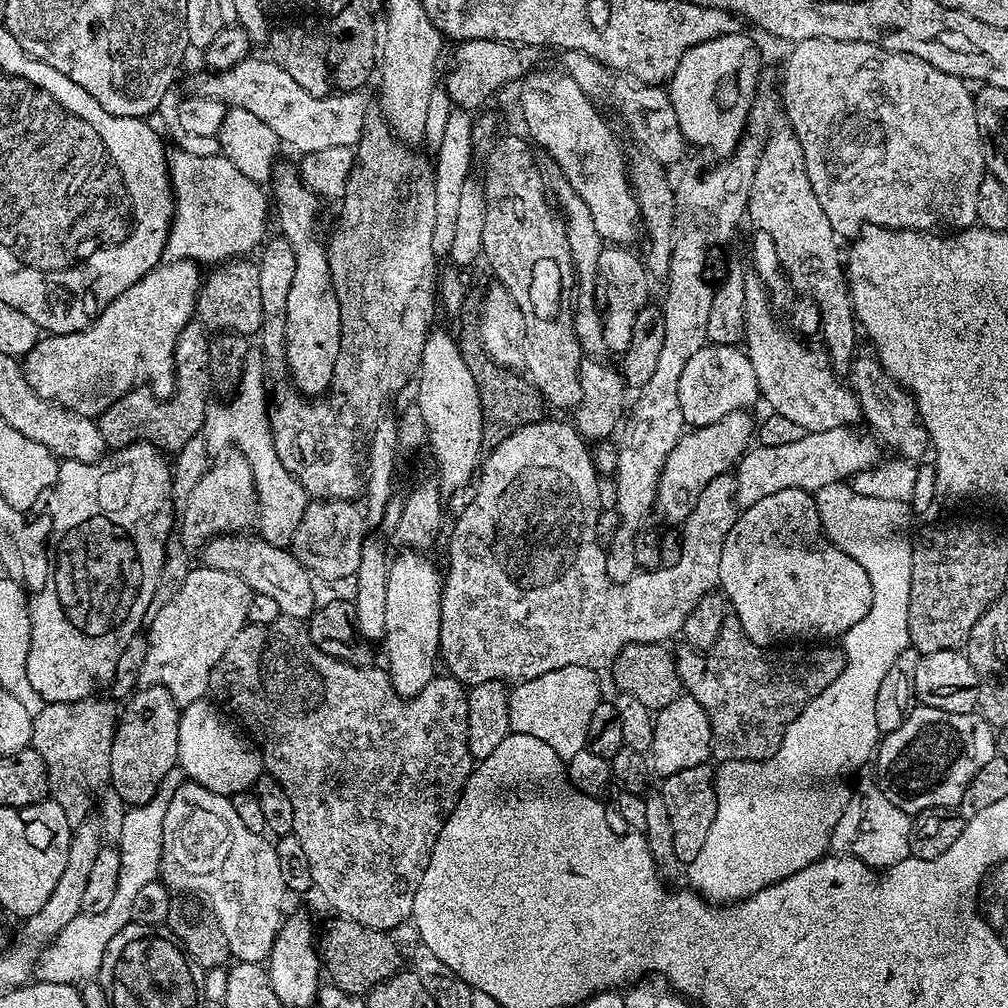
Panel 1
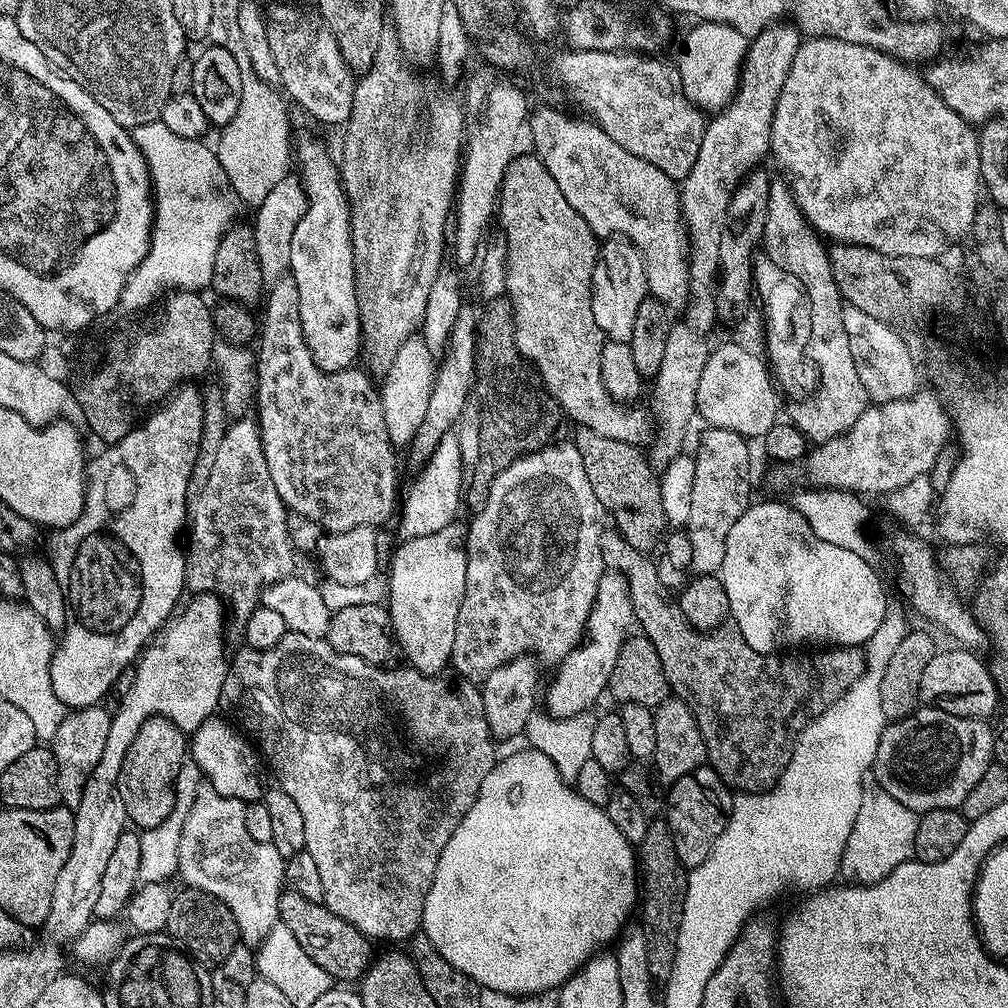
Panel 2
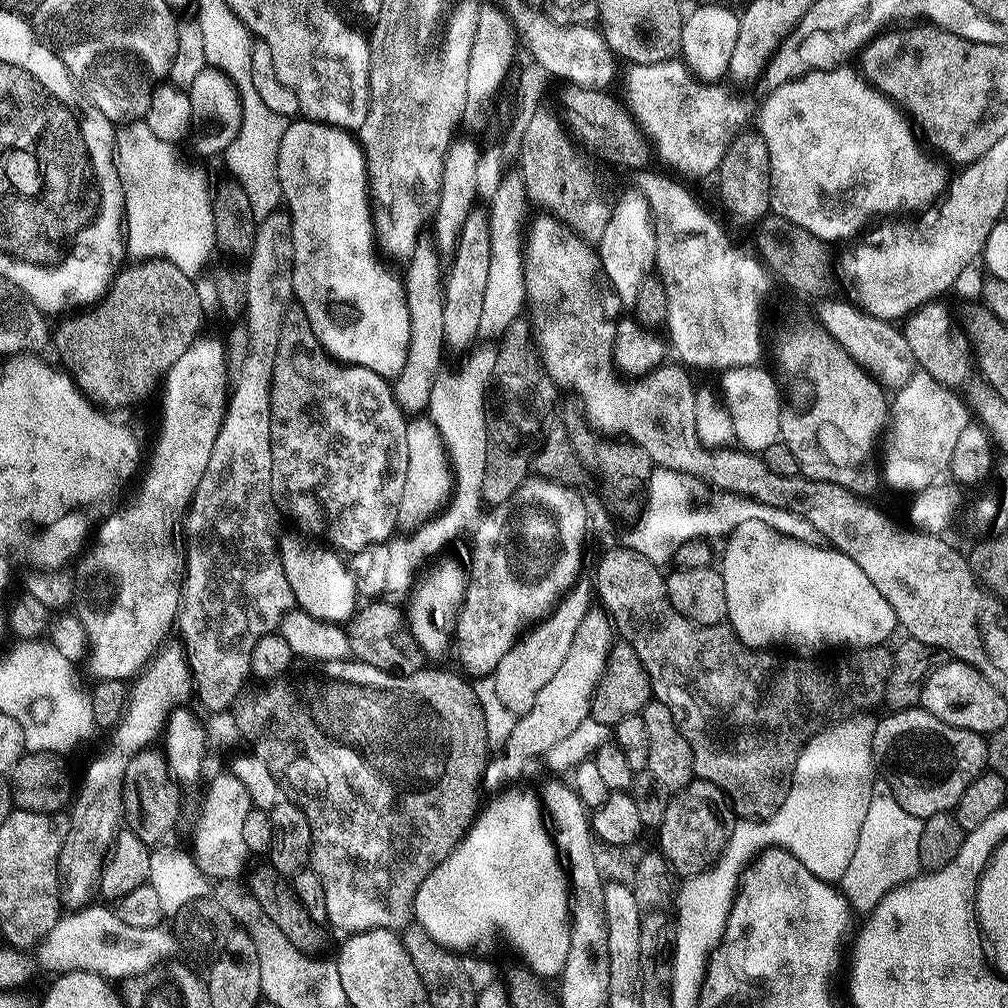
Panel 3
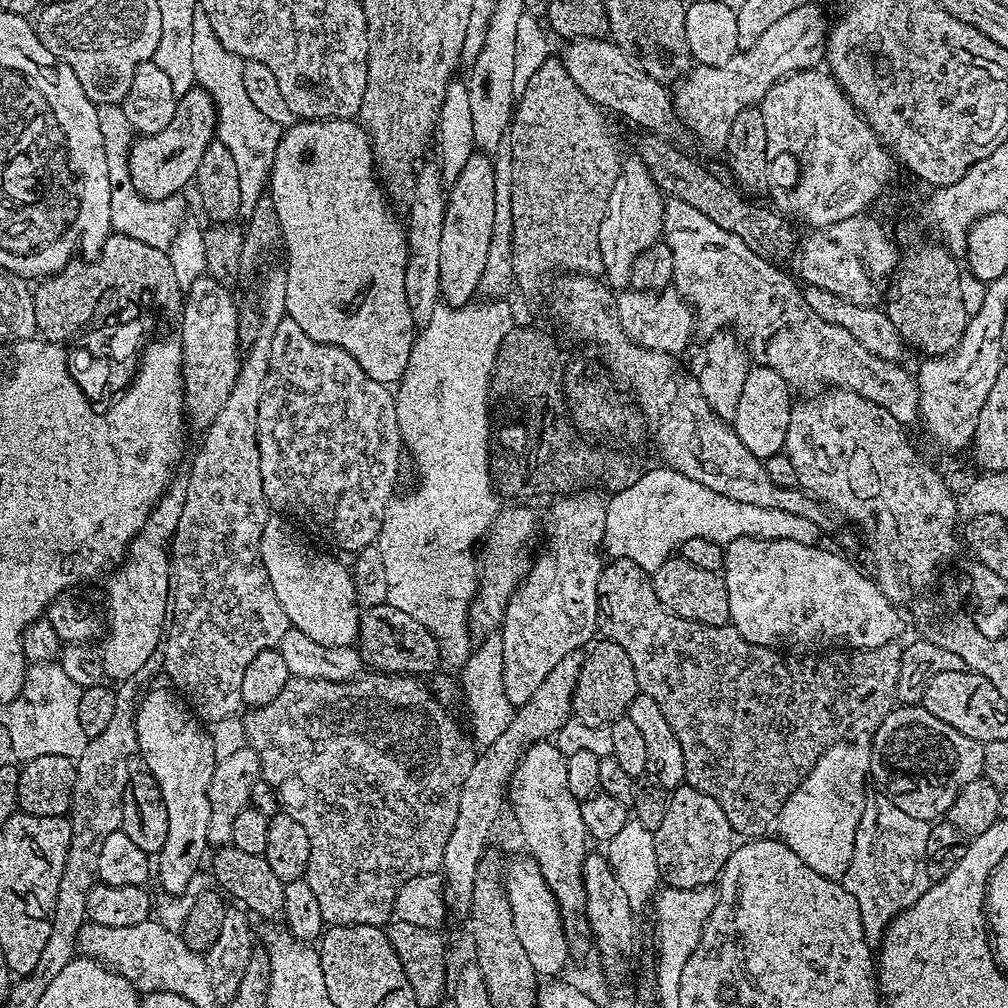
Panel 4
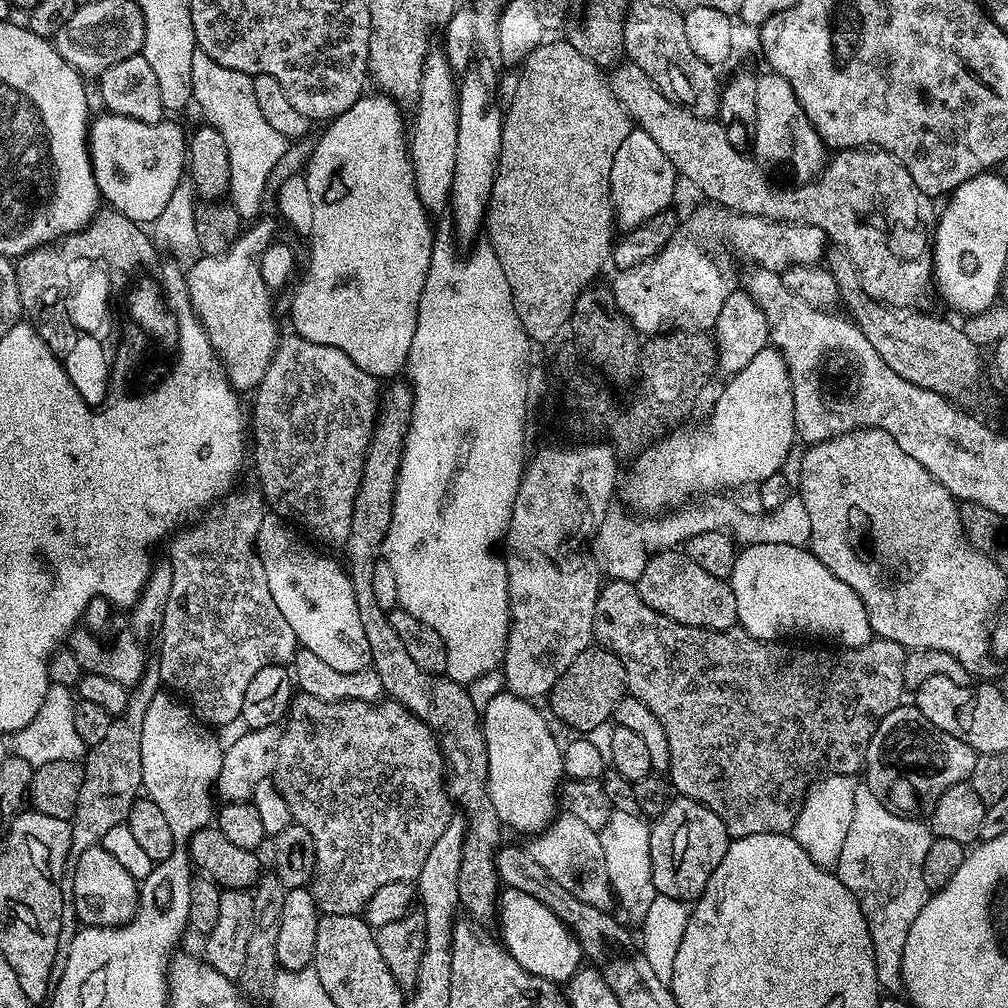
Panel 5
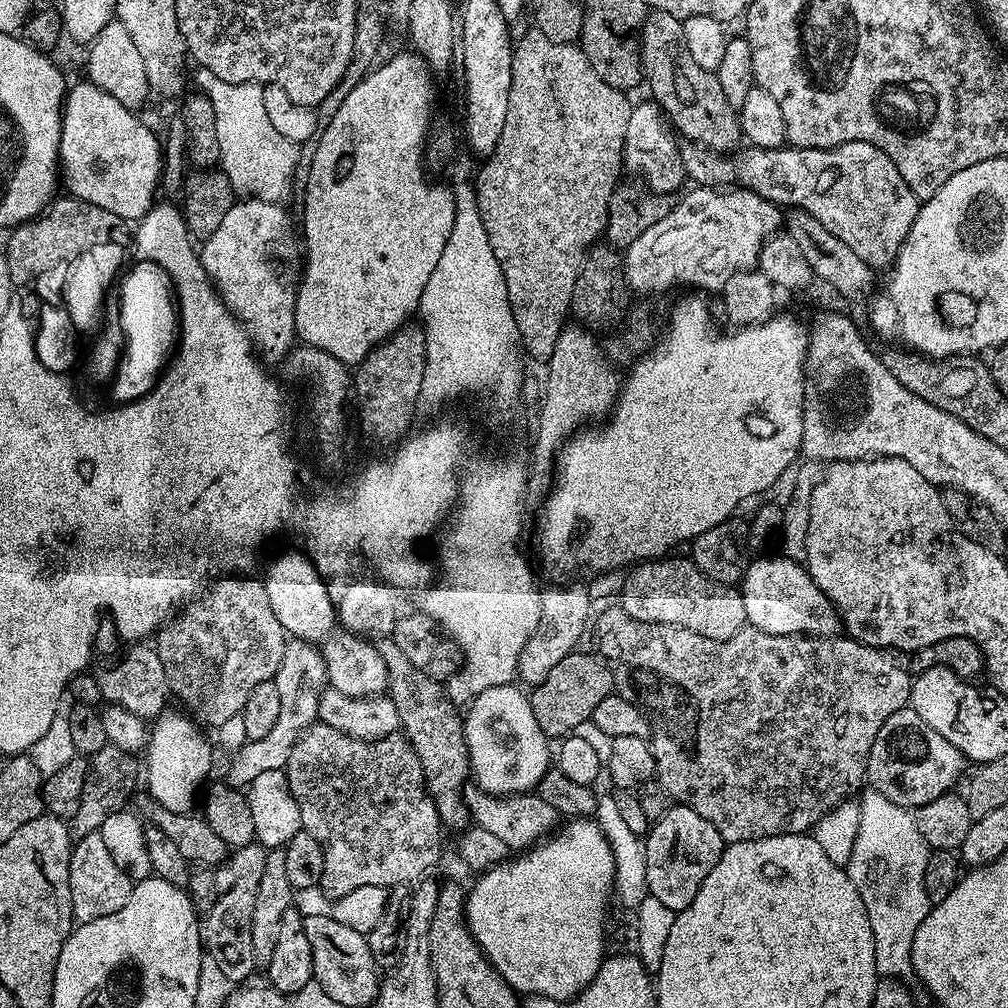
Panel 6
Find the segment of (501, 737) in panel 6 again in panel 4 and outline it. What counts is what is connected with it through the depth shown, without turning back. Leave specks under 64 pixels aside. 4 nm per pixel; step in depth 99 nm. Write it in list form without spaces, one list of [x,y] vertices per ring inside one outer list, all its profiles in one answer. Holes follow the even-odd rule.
[[[537,742],[529,744],[524,749],[520,765],[514,770],[508,781],[506,793],[507,803],[512,808],[512,816],[520,827],[520,836],[529,848],[531,859],[540,866],[540,873],[548,883],[548,889],[554,893],[556,900],[564,900],[564,908],[580,908],[580,900],[586,900],[586,890],[580,892],[580,883],[584,881],[584,864],[576,864],[580,860],[580,822],[576,820],[576,809],[572,808],[572,800],[568,800],[569,792],[564,792],[566,786],[566,756],[552,745],[552,742]]]

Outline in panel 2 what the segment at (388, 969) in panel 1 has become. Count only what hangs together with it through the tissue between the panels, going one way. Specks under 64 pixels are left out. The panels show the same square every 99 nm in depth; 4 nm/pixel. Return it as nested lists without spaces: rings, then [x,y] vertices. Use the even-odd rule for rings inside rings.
[[[285,890],[279,898],[278,920],[294,934],[295,941],[302,946],[302,950],[331,976],[333,981],[359,981],[374,959],[373,941],[342,918],[338,918],[322,902],[310,902],[310,898],[302,898],[302,894]]]

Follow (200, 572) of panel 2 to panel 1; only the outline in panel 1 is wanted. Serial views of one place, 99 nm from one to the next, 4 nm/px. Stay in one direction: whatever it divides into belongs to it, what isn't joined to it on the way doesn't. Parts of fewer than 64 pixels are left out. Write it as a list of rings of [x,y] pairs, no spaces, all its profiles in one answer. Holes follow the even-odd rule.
[[[228,454],[217,459],[191,495],[187,519],[178,528],[187,549],[203,549],[217,536],[236,534],[257,523],[256,472],[246,457],[236,455]]]

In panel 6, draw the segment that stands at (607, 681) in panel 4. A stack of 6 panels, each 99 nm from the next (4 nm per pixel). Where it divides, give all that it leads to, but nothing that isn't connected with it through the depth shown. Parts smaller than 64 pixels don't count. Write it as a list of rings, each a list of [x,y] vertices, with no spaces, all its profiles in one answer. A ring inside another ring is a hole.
[[[577,650],[562,658],[562,662],[558,662],[558,666],[554,666],[550,674],[546,674],[543,682],[531,689],[530,699],[534,718],[544,735],[549,738],[563,738],[579,729],[576,728],[579,724],[587,725],[598,702],[613,695],[613,692],[612,669],[599,655],[591,656],[588,652]]]

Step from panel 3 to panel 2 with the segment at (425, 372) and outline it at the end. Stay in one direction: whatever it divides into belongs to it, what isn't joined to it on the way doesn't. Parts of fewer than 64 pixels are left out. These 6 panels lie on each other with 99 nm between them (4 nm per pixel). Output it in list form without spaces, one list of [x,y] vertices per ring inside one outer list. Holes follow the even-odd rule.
[[[412,335],[406,342],[402,342],[383,373],[384,385],[381,383],[378,388],[382,402],[382,418],[386,420],[386,430],[393,445],[409,445],[418,426],[422,424],[422,418],[426,418],[433,375],[434,354],[426,346],[423,335]]]

